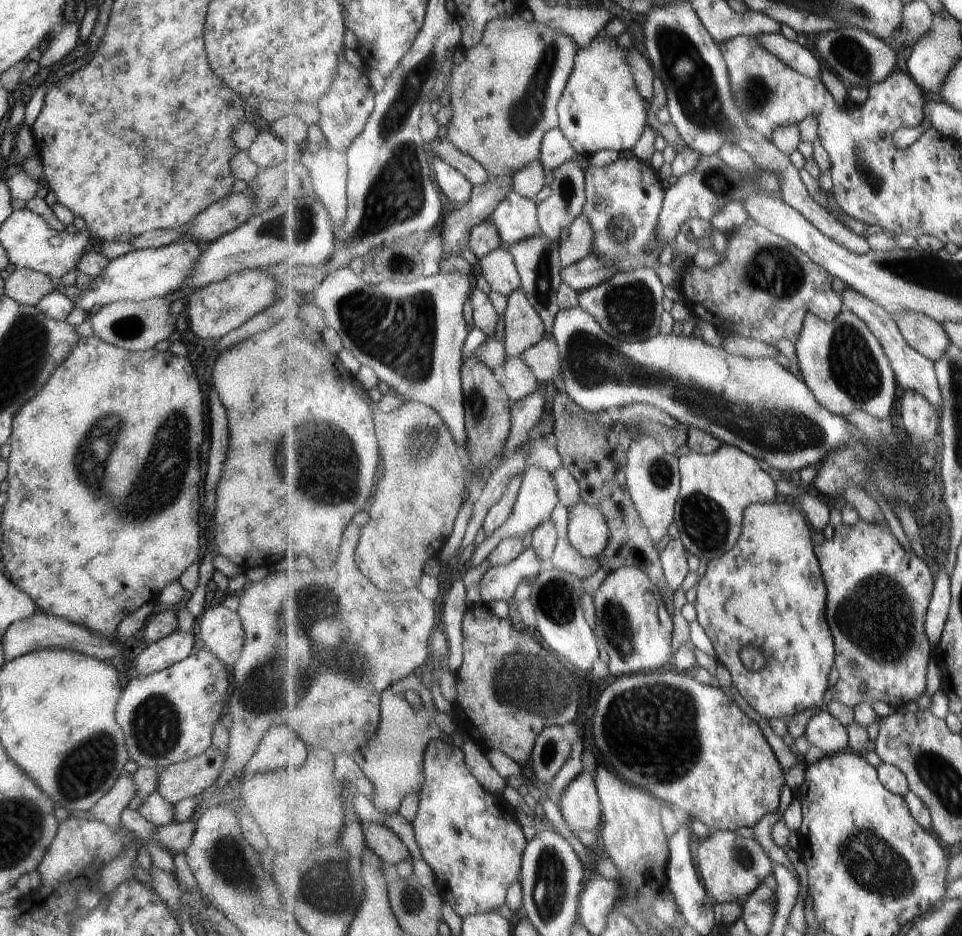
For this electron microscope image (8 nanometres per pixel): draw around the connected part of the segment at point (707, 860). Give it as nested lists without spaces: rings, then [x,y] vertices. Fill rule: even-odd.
[[[712,831],[706,839],[700,840],[697,862],[705,888],[717,903],[738,903],[741,898],[747,899],[774,872],[773,862],[763,846],[733,831]]]

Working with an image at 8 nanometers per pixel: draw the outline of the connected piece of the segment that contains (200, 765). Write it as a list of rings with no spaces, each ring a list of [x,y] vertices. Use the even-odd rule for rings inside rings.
[[[209,746],[189,760],[160,768],[155,791],[172,805],[188,796],[198,796],[217,778],[225,759],[225,753]]]

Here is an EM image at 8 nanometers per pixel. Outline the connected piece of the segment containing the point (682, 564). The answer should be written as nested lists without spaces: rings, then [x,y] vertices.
[[[680,538],[670,539],[667,546],[660,553],[662,567],[673,592],[681,588],[683,580],[691,572],[689,562],[687,562],[688,555],[689,552]]]

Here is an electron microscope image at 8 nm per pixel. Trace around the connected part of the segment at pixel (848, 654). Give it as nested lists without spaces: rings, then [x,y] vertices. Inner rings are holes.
[[[861,519],[855,526],[844,522],[834,531],[831,540],[816,544],[814,551],[820,558],[823,580],[827,580],[826,617],[831,620],[831,632],[836,648],[836,668],[839,679],[833,699],[852,709],[862,702],[879,700],[892,708],[904,708],[908,702],[918,702],[924,695],[927,680],[927,664],[936,650],[926,633],[927,613],[934,595],[933,578],[925,560],[913,551],[907,552],[899,540],[889,531],[887,525],[876,525]],[[851,662],[857,664],[856,671]],[[863,682],[867,691],[861,692]]]

